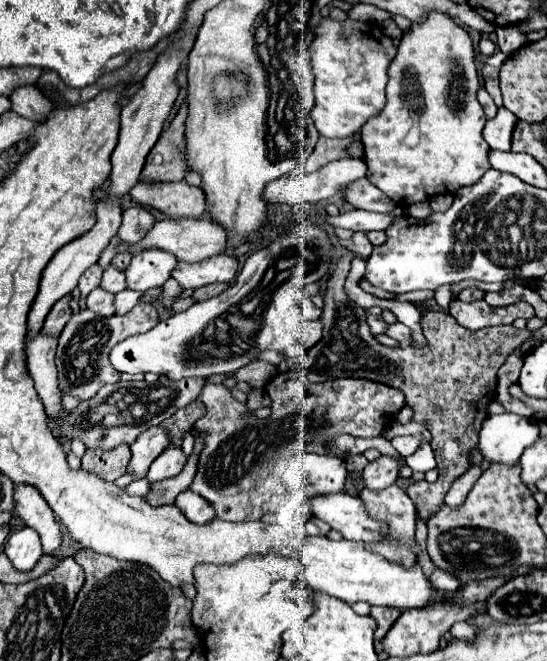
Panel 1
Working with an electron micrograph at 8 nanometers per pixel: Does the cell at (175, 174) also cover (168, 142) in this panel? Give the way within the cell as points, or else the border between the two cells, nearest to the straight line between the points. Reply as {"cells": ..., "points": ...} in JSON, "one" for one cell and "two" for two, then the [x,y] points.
{"cells":"one","points":[[176,158]]}

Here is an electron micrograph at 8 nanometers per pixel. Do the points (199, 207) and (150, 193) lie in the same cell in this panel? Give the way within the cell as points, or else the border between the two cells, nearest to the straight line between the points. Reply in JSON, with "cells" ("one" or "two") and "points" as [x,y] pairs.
{"cells":"one","points":[[169,200]]}

